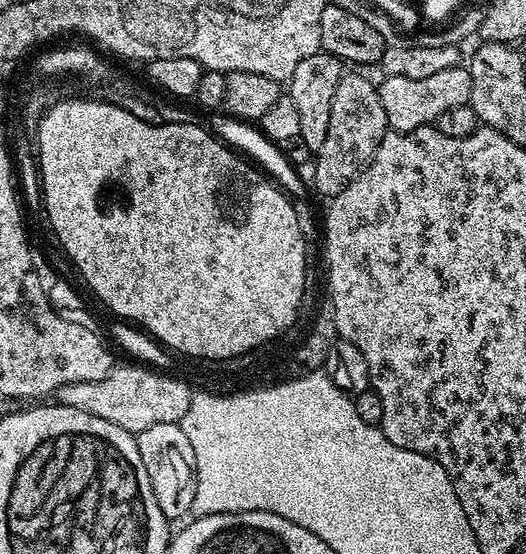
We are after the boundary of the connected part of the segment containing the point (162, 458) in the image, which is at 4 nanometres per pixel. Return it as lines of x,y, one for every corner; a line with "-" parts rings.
153,423
153,427
145,427
145,431
137,434
135,442
137,451
141,451
141,463
145,463
153,495
157,495
157,507
161,507
168,519
186,518
193,507
193,495
197,495
197,479
193,447
182,424

